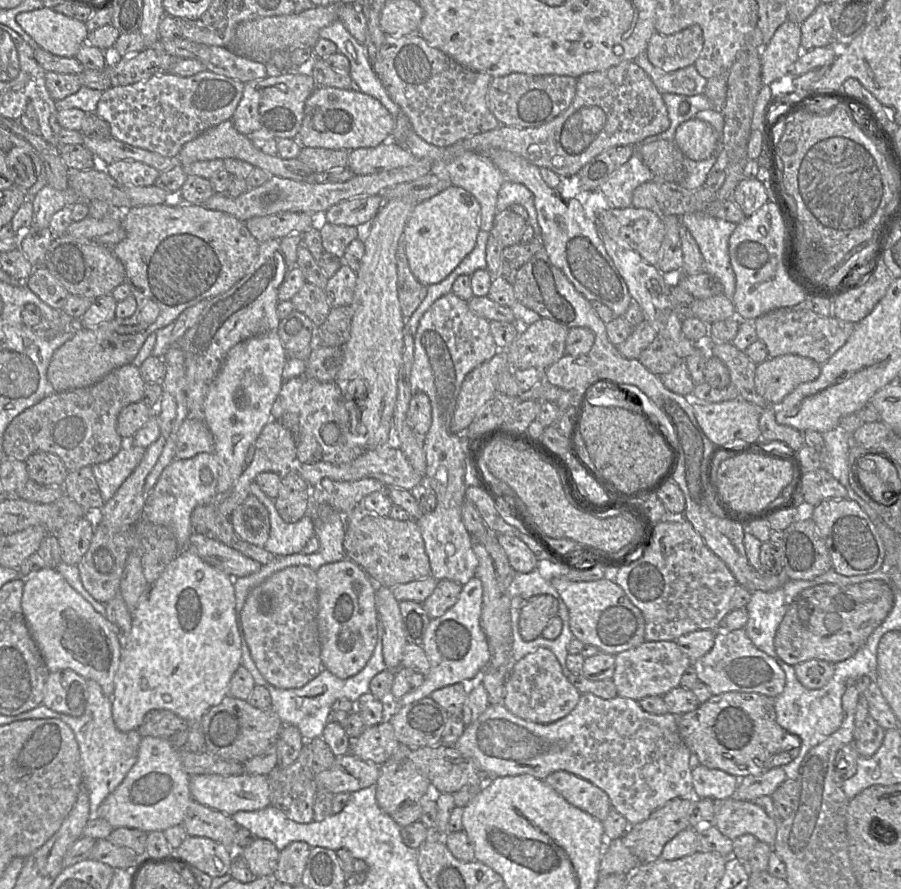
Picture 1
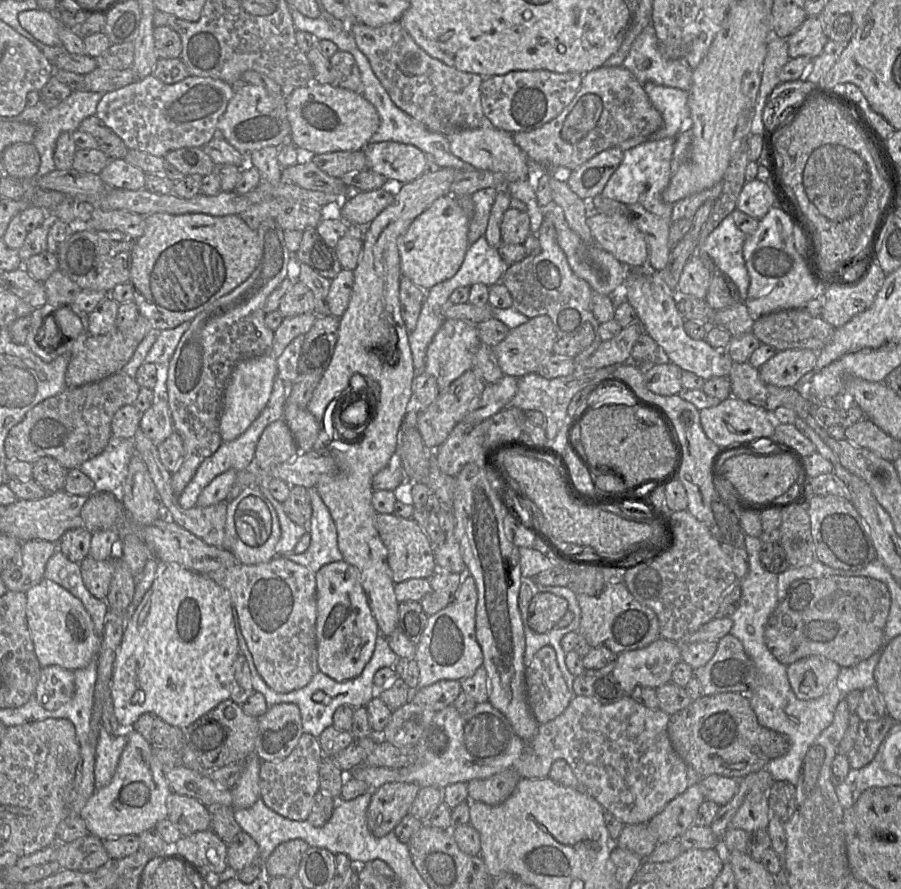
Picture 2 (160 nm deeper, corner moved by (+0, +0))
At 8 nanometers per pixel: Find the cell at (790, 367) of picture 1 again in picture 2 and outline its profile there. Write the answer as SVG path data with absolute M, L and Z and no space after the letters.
M810 349L777 351L758 369L758 372L766 384L795 387L802 376L814 369L817 359L818 352Z

